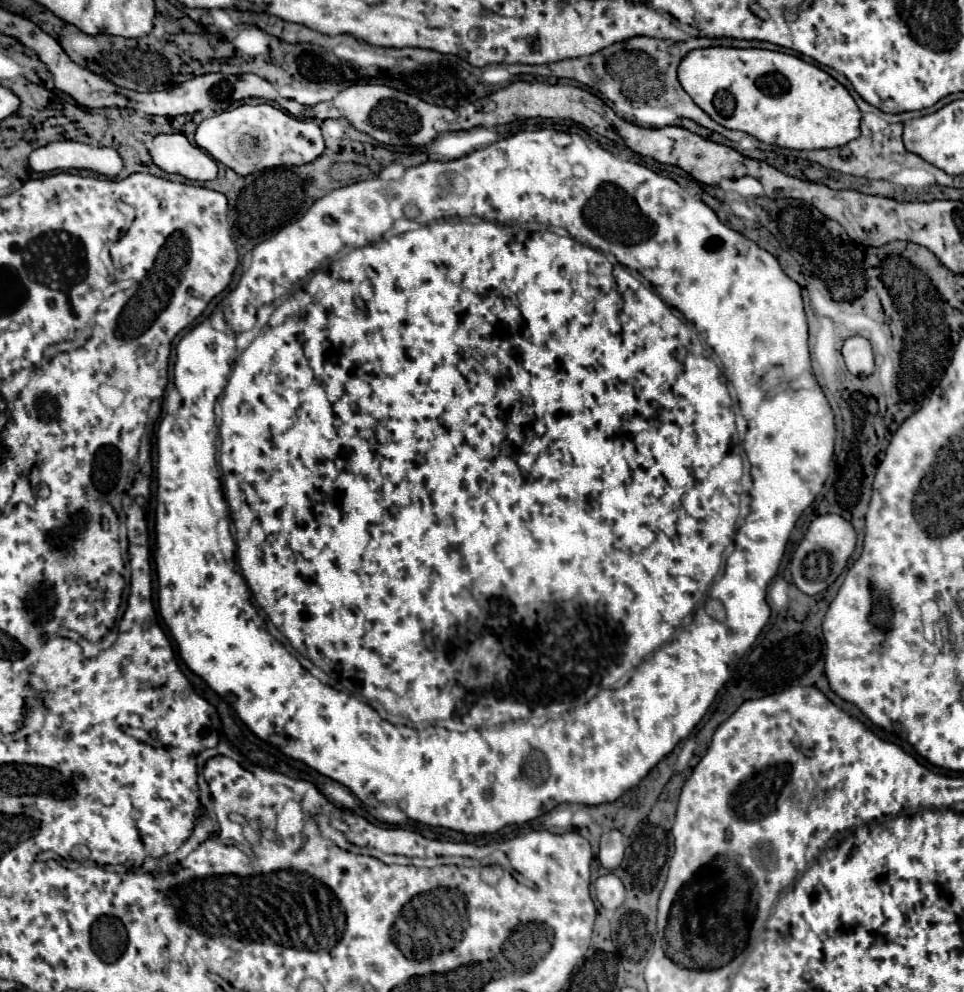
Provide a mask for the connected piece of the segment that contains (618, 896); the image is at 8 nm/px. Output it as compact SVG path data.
M607 873L595 881L595 895L605 909L617 909L625 899L625 887L617 875Z

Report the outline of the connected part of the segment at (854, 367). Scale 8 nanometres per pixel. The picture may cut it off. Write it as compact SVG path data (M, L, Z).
M853 335L851 339L845 339L841 355L845 359L845 365L849 373L855 377L869 377L875 371L875 361L873 361L873 351L871 343L859 335Z

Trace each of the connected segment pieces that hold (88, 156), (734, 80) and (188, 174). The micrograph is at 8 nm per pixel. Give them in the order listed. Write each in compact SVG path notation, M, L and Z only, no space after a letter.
M63 140L35 149L29 155L29 167L35 173L89 169L113 179L121 171L123 161L111 147L91 147L85 143Z
M709 47L691 51L679 67L679 83L691 99L719 125L757 137L763 143L787 149L811 151L841 147L859 137L861 111L849 91L817 65L805 63L795 55L765 49Z
M183 135L155 136L149 149L157 167L193 181L217 177L217 163L203 149L187 143Z

